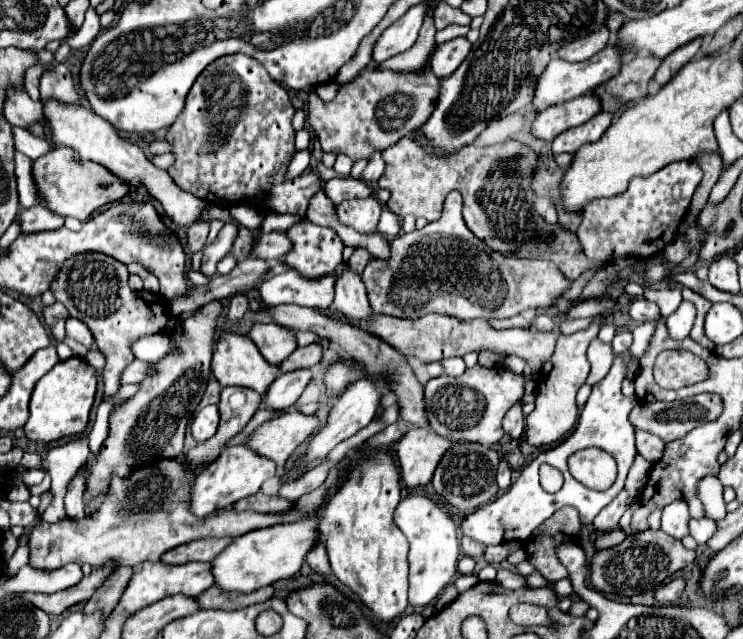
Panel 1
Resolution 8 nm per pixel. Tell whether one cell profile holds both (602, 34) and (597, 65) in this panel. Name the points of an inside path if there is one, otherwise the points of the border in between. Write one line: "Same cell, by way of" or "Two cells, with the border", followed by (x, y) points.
Two cells, with the border (556, 57), (569, 63), (584, 62), (584, 60), (588, 60), (588, 58), (595, 56), (600, 50), (603, 50), (611, 41)

